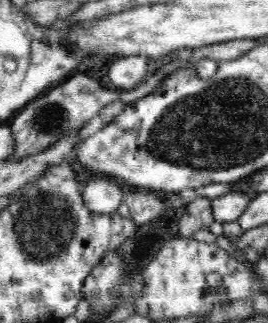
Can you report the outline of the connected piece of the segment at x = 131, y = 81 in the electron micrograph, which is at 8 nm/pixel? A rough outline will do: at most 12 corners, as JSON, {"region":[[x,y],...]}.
{"region":[[123,56],[109,65],[108,76],[119,89],[145,81],[145,57]]}

